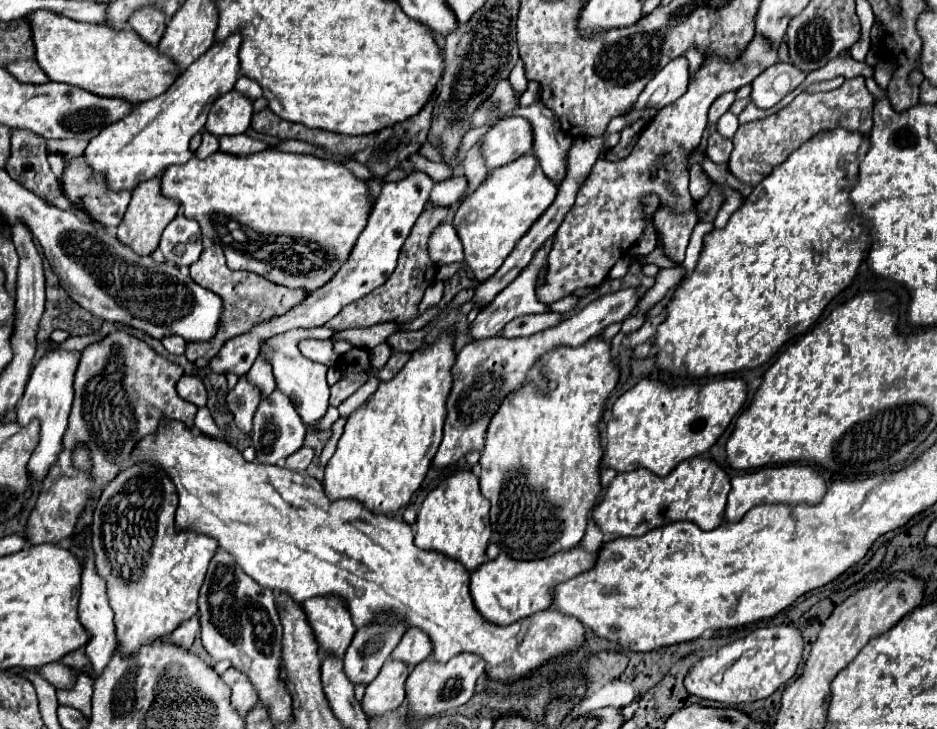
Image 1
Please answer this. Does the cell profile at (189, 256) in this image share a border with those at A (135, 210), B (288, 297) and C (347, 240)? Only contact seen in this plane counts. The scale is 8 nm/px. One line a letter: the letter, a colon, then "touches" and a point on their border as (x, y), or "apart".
A: touches (165, 227)
B: touches (197, 259)
C: touches (193, 219)

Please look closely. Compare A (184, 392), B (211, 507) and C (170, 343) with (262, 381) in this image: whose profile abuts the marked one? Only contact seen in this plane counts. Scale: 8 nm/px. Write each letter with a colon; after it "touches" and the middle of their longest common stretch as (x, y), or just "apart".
A: apart
B: apart
C: apart

